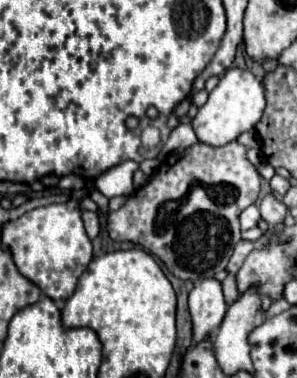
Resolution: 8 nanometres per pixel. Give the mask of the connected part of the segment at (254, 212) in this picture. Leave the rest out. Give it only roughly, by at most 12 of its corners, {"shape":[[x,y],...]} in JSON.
{"shape":[[256,205],[246,207],[240,213],[242,231],[256,227],[260,211]]}

